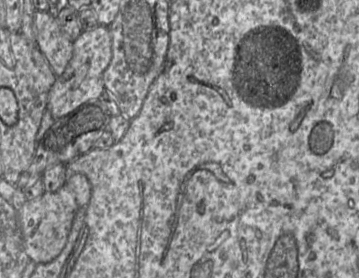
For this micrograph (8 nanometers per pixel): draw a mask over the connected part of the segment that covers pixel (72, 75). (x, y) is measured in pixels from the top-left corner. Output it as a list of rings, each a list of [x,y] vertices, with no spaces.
[[[99,24],[98,26],[83,30],[73,42],[73,55],[64,73],[57,77],[49,94],[47,108],[53,118],[59,119],[71,113],[73,110],[93,99],[99,99],[105,91],[102,76],[112,58],[112,40],[109,28]]]

